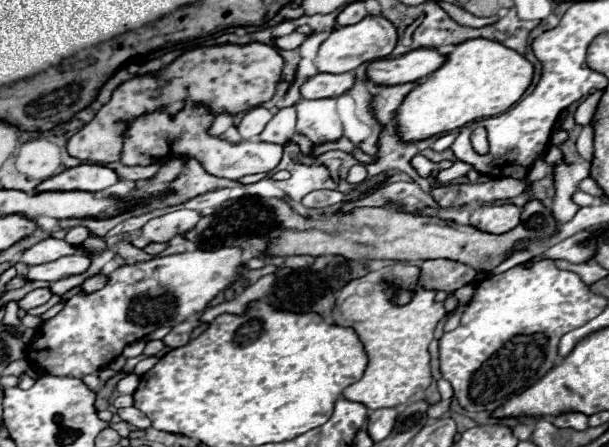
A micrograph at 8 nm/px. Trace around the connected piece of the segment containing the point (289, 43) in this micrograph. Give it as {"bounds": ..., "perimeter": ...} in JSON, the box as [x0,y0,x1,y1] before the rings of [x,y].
{"bounds":[275,32,307,50],"perimeter":[[[293,32],[293,34],[289,34],[289,36],[275,38],[275,46],[281,48],[281,50],[297,50],[297,48],[303,44],[305,38],[307,38],[307,34],[303,34],[303,32]]]}

